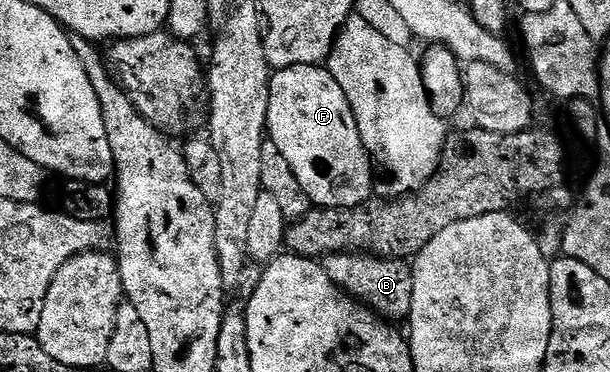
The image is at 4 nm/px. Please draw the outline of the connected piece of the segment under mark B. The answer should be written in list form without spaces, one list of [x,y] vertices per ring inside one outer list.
[[[347,253],[325,256],[328,277],[351,299],[370,308],[387,321],[409,320],[412,309],[414,273],[409,262],[400,259],[379,259],[376,255]]]

